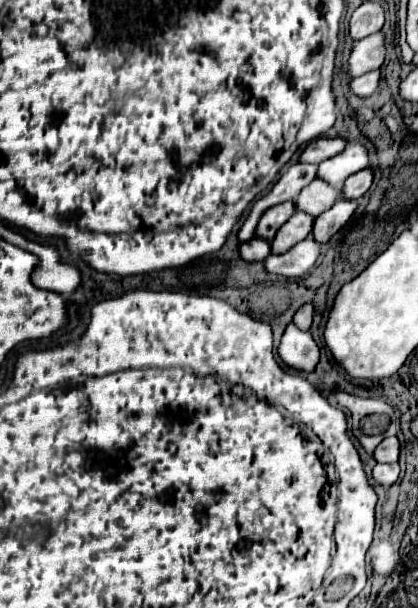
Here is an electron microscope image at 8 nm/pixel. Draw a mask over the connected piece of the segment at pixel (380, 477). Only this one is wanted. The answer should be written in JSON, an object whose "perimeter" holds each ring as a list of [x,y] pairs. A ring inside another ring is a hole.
{"perimeter":[[[377,464],[373,468],[373,480],[381,486],[391,486],[399,478],[399,464]]]}

